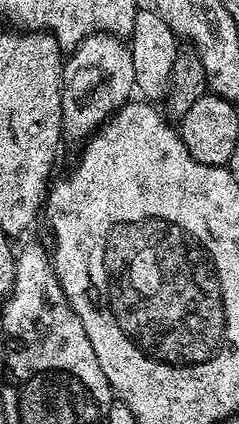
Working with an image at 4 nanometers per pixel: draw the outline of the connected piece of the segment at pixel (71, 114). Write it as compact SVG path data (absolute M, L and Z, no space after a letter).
M94 33L70 50L63 63L61 115L63 135L69 142L83 143L99 132L118 109L132 100L136 92L131 46L111 33Z

